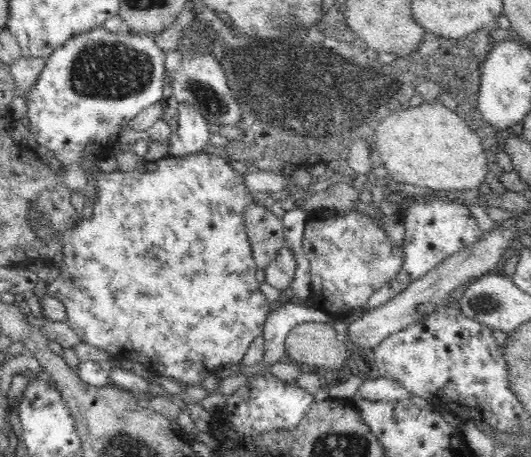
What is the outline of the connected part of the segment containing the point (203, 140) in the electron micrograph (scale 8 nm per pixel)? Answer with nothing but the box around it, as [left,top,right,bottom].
[169,102,210,156]

